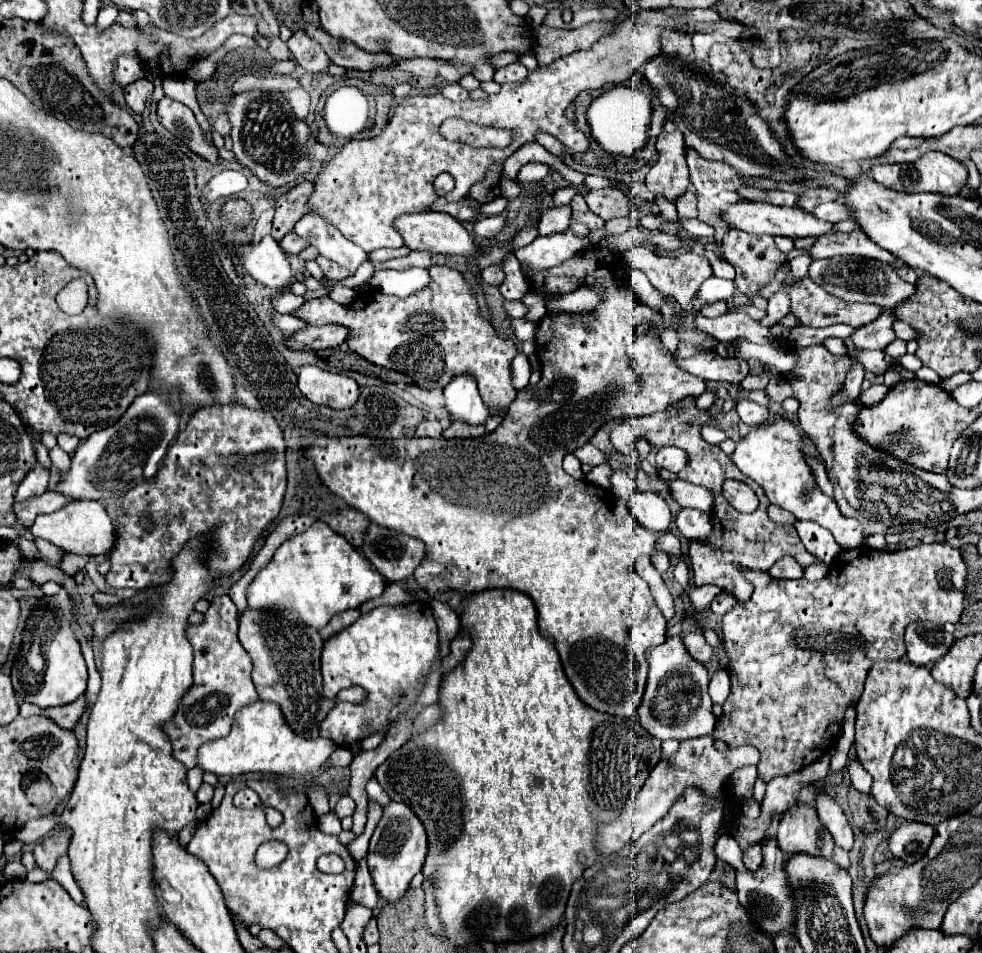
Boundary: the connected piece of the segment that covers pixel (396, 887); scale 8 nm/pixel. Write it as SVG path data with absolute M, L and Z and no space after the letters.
M391 802L389 806L385 806L383 816L369 842L367 864L373 878L373 886L387 904L395 904L405 896L405 890L409 888L413 876L423 866L425 850L427 850L425 830L421 830L421 822L415 818L413 810L399 802Z

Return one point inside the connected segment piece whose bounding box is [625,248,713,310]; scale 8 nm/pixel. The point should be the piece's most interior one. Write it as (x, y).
(681, 276)

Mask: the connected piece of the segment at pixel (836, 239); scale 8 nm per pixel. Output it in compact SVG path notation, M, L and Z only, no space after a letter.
M861 230L853 232L831 232L823 234L815 240L811 248L807 248L807 254L811 260L821 260L821 258L831 258L831 256L869 256L875 260L883 262L893 262L893 254L887 250L881 250L875 242L869 242Z

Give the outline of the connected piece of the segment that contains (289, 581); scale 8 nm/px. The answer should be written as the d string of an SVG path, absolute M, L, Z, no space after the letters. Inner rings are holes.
M317 520L309 530L285 540L277 548L273 560L251 582L247 600L253 610L291 610L305 626L321 630L335 614L359 608L363 602L381 596L385 586L385 578L361 558L359 550L325 522Z

